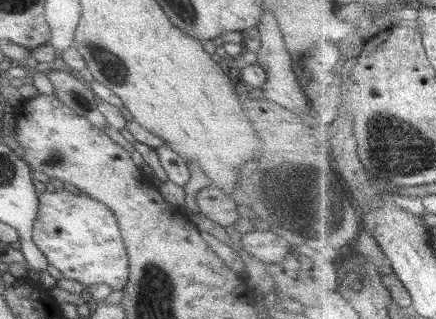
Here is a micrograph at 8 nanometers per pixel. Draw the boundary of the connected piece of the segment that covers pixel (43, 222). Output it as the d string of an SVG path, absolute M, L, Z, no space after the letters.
M66 190L38 194L38 212L31 231L32 241L46 257L48 264L59 270L63 277L78 281L85 290L91 284L107 284L112 291L124 288L128 278L128 257L120 235L116 217L102 202L84 193L71 194Z

